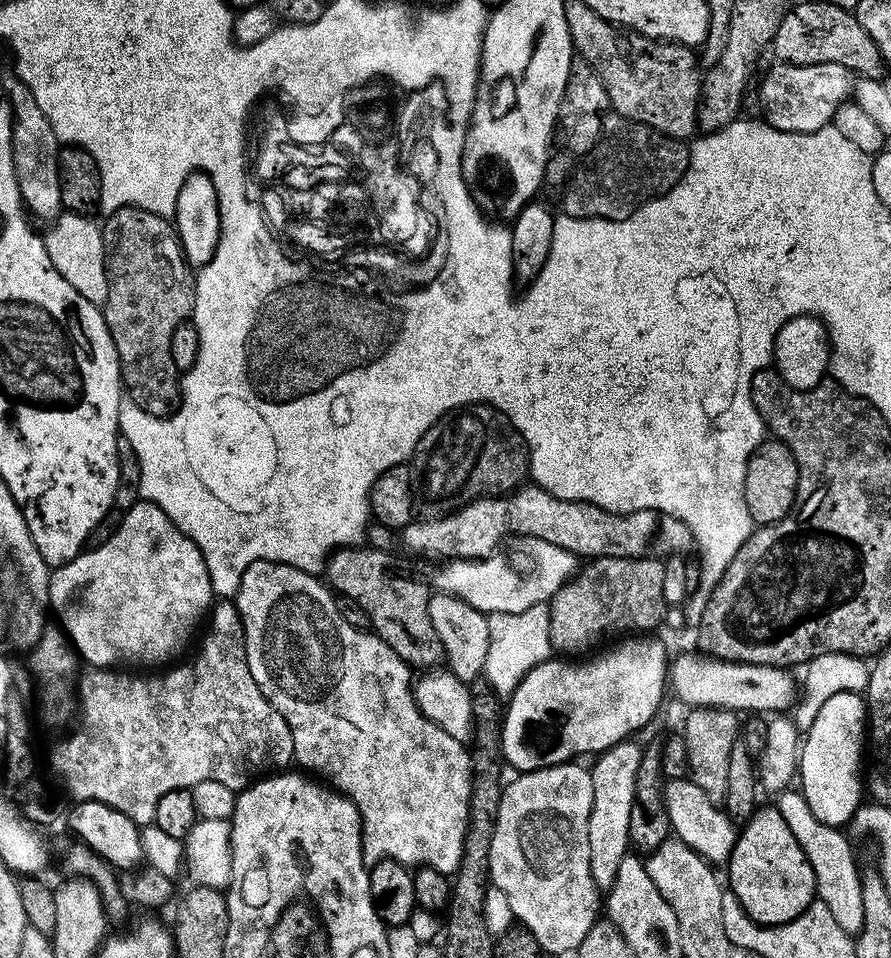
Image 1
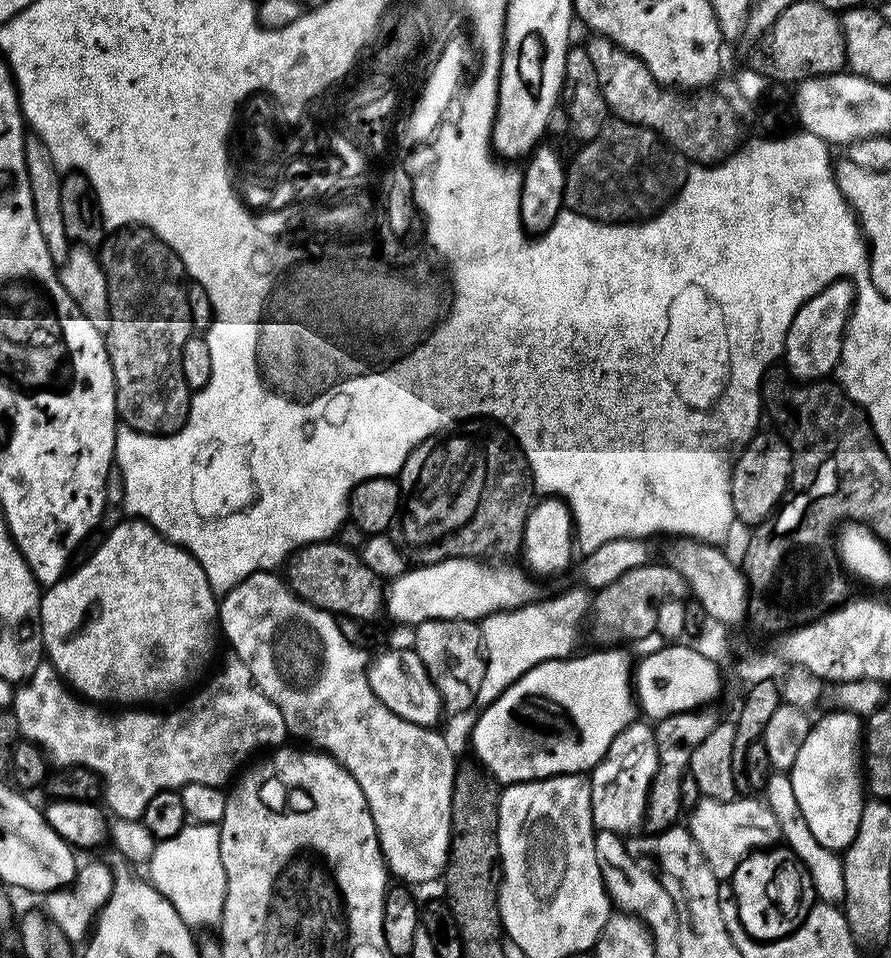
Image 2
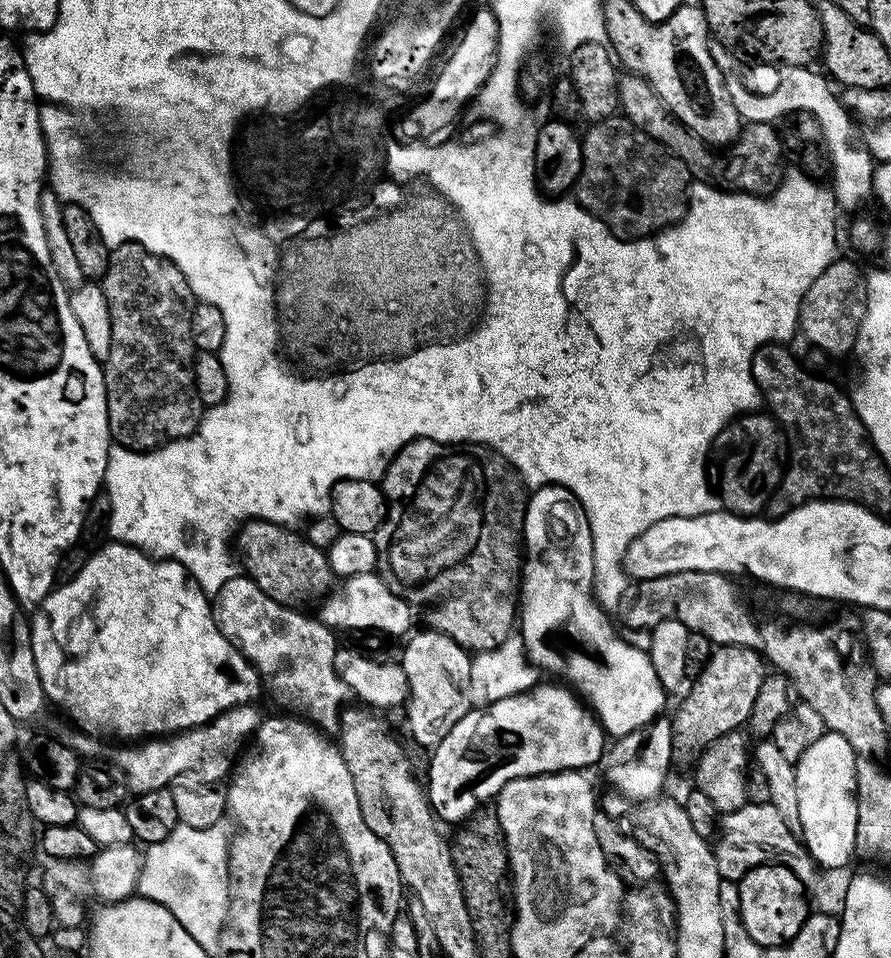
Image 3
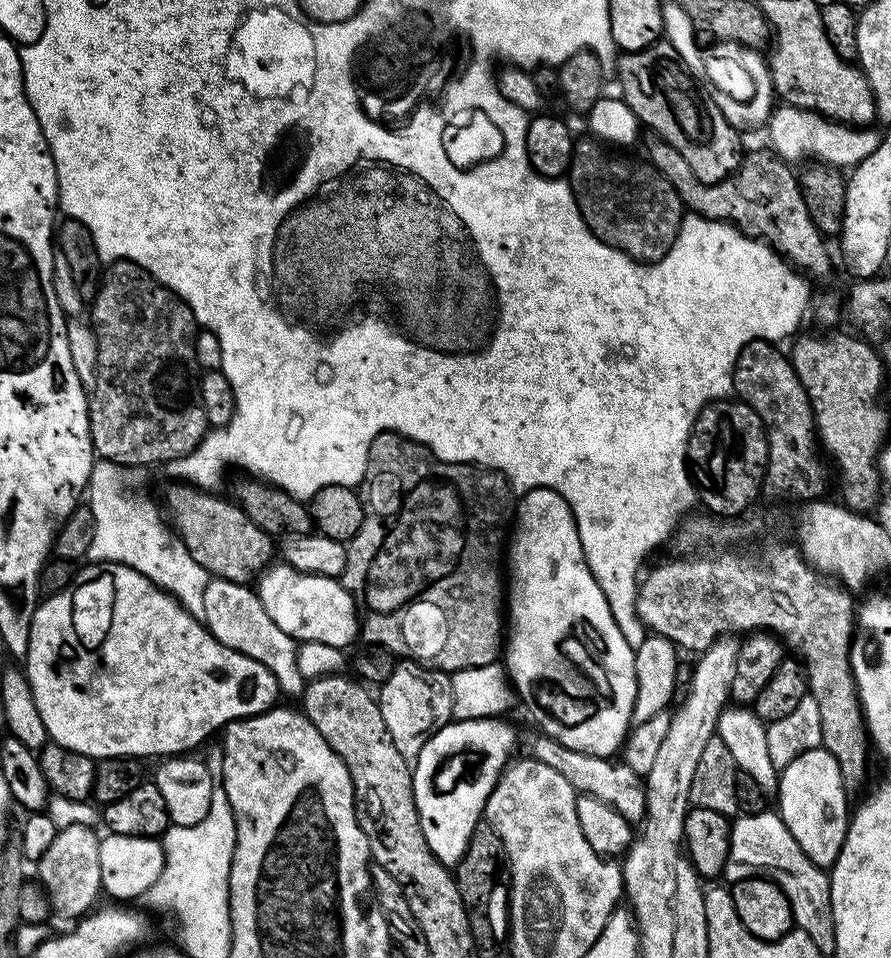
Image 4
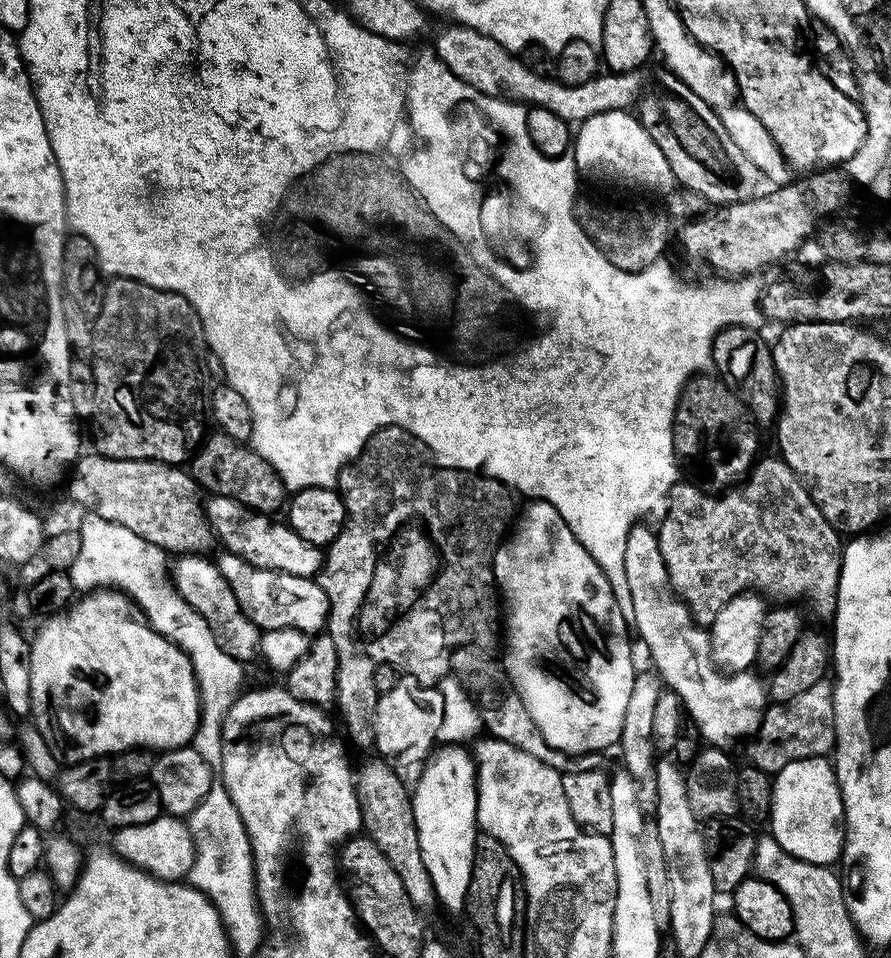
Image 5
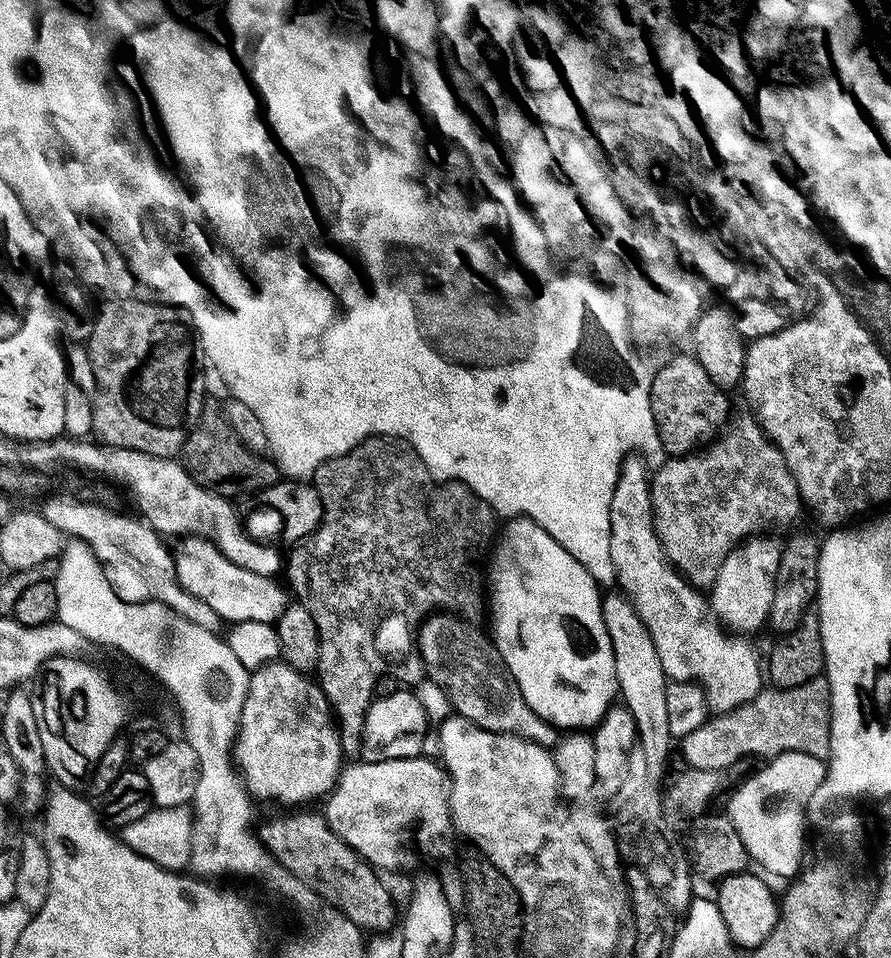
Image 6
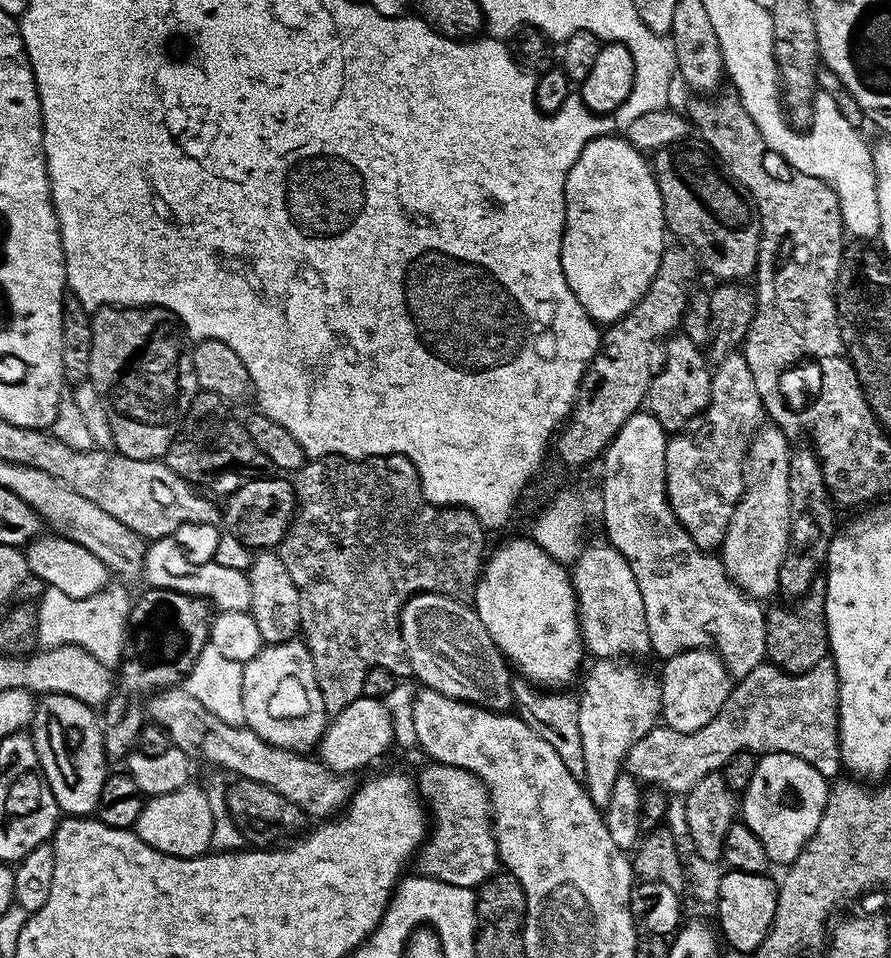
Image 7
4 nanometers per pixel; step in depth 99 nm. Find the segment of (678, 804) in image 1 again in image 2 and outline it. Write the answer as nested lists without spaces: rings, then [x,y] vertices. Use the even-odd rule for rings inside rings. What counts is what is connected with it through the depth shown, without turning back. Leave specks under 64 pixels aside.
[[[702,798],[687,813],[686,827],[691,832],[702,858],[721,882],[731,881],[734,870],[750,853],[773,847],[781,839],[778,818],[763,799],[760,800],[710,800]]]

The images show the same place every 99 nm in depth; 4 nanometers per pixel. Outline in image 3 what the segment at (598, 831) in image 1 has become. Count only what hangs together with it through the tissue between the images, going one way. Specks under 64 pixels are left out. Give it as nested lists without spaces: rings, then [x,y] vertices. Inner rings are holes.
[[[657,718],[644,728],[619,737],[616,744],[607,749],[602,760],[604,776],[613,784],[619,795],[632,802],[655,800],[664,788],[664,779],[668,776],[668,767],[672,764],[672,722],[668,718]]]

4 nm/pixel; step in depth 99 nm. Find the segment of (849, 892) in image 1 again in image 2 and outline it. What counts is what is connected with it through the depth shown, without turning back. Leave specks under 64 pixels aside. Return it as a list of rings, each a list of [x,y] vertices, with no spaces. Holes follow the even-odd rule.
[[[773,771],[766,787],[766,803],[772,809],[774,818],[778,818],[780,835],[783,843],[792,849],[793,854],[804,863],[812,879],[812,889],[823,903],[839,905],[844,899],[844,879],[842,878],[842,859],[831,852],[814,834],[810,834],[810,826],[806,826],[806,818],[802,818],[802,810],[798,810],[798,798],[794,798],[794,786],[791,775]]]

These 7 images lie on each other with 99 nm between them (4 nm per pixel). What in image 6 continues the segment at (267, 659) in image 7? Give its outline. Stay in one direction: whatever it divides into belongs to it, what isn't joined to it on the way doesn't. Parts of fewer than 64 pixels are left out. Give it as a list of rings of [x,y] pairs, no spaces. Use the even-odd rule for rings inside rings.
[[[271,662],[253,671],[240,714],[238,735],[232,745],[232,756],[235,767],[242,773],[242,783],[249,797],[257,801],[277,800],[280,804],[308,806],[319,796],[327,797],[335,788],[340,774],[342,745],[328,700],[319,683],[303,672],[295,672],[283,662]]]

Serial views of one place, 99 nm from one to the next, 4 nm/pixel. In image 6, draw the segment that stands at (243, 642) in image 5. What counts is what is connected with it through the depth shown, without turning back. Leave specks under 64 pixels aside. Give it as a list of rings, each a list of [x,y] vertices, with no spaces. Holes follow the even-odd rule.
[[[52,496],[43,506],[40,513],[61,534],[85,541],[103,565],[134,564],[140,568],[144,584],[148,588],[147,597],[160,602],[173,611],[180,613],[192,623],[202,626],[203,630],[216,632],[222,619],[210,606],[182,589],[176,572],[173,551],[163,543],[163,537],[145,521],[137,517],[130,518],[98,504],[80,502],[70,496]]]

